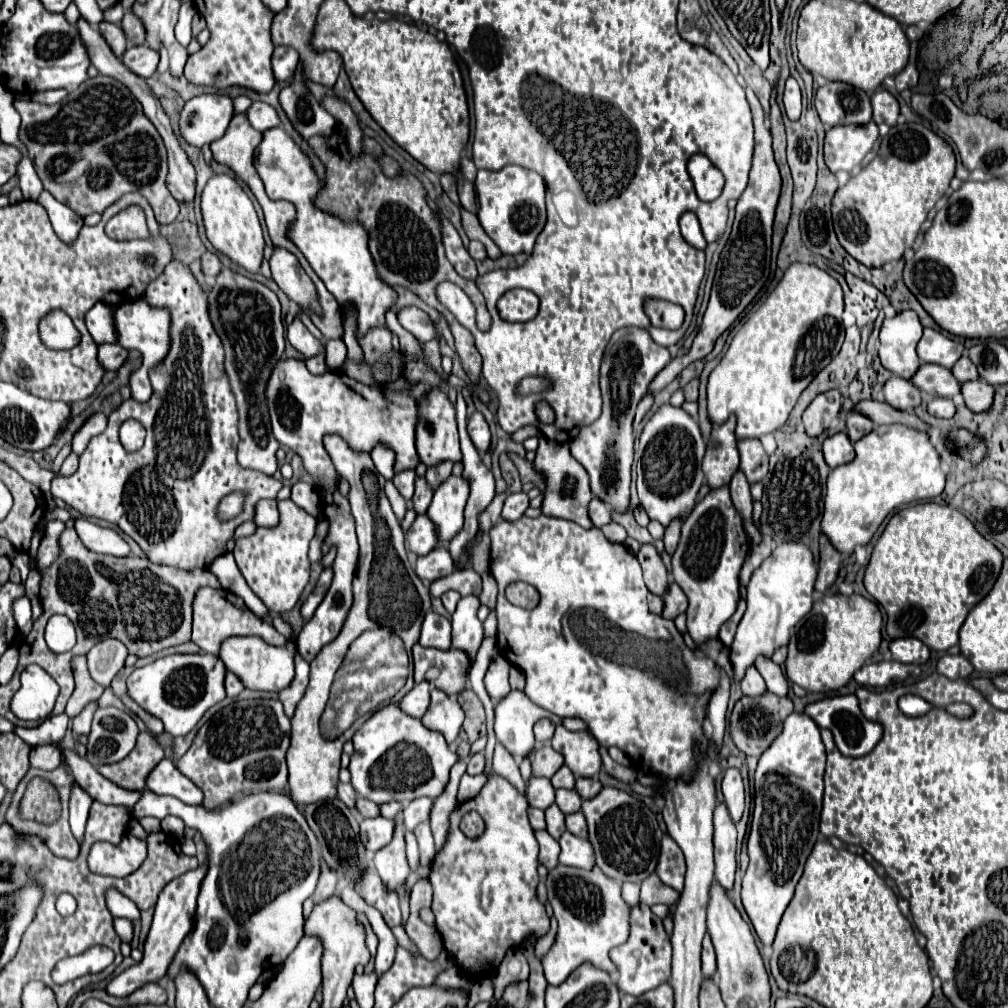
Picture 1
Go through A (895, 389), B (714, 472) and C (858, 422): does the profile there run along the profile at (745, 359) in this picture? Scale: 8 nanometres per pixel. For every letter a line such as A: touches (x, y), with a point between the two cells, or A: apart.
A: apart
B: touches (735, 426)
C: apart

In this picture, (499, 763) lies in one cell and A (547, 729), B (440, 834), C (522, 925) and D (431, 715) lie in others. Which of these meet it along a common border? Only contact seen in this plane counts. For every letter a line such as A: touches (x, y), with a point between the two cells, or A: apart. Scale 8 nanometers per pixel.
A: apart
B: apart
C: touches (509, 781)
D: apart

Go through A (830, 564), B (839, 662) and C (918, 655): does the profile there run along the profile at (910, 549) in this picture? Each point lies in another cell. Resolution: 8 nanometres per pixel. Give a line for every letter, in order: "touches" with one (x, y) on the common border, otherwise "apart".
A: apart
B: touches (875, 602)
C: touches (917, 639)

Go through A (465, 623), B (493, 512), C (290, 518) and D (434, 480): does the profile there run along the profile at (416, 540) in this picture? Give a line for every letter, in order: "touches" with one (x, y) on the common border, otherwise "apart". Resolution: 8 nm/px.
A: apart
B: apart
C: apart
D: apart

